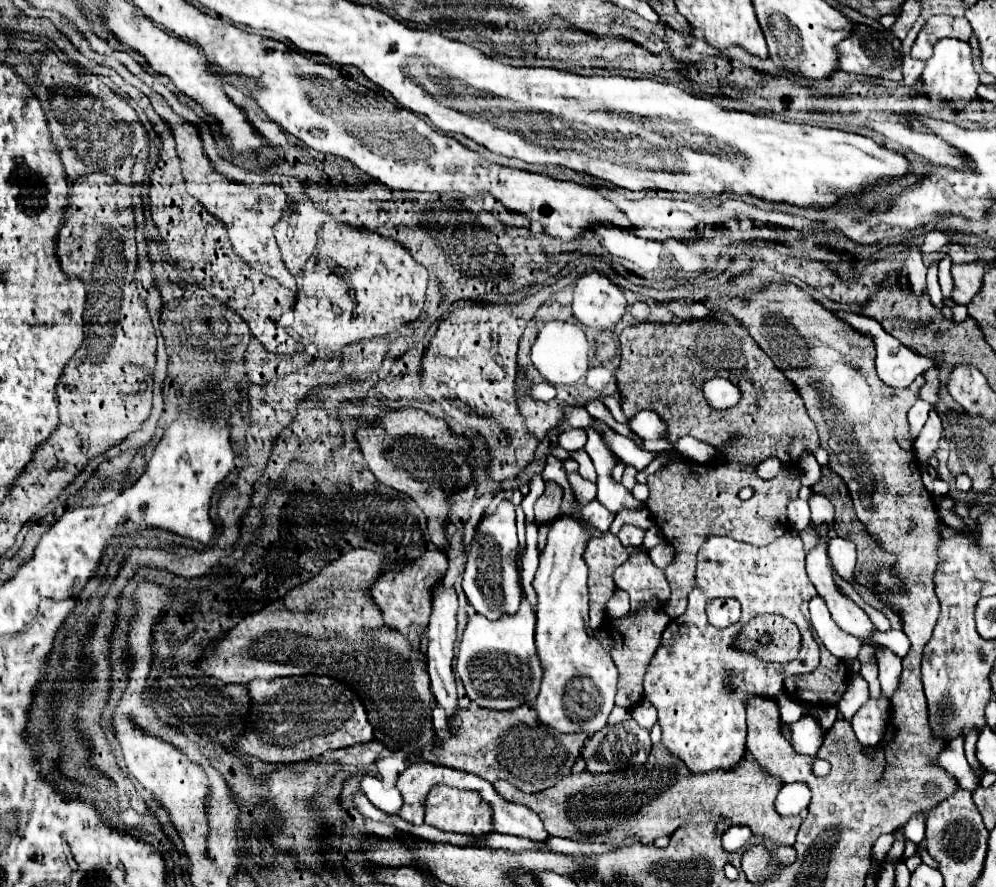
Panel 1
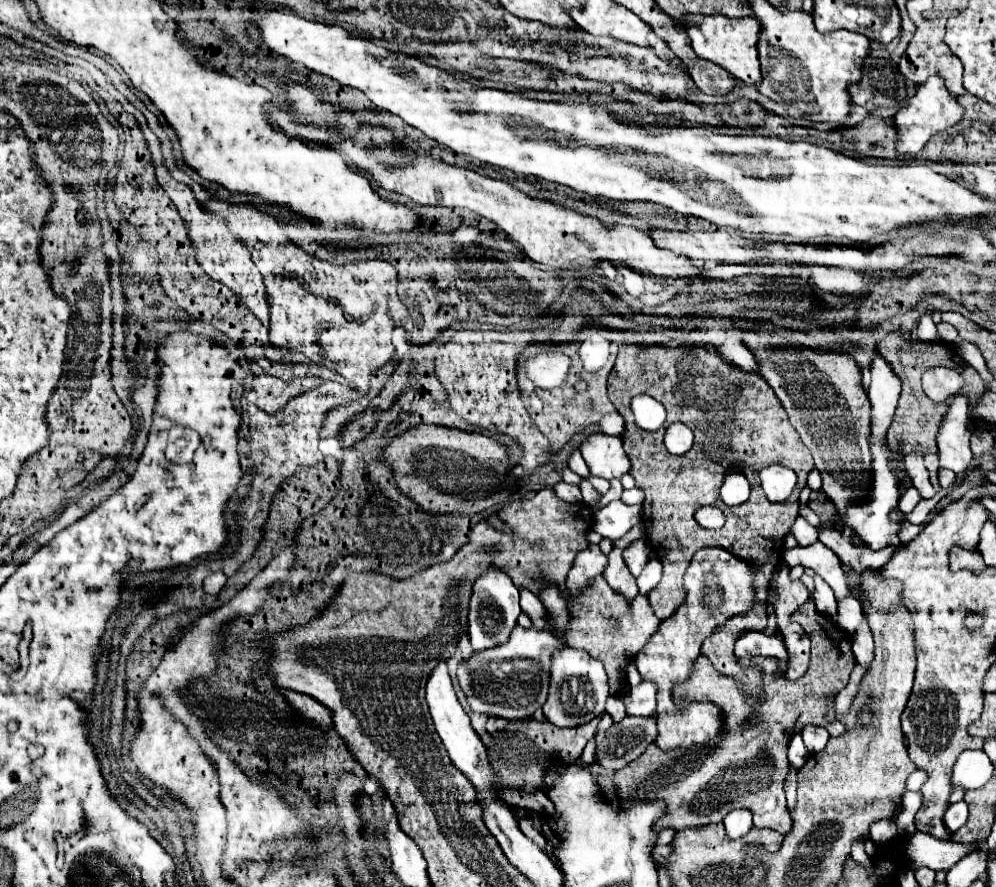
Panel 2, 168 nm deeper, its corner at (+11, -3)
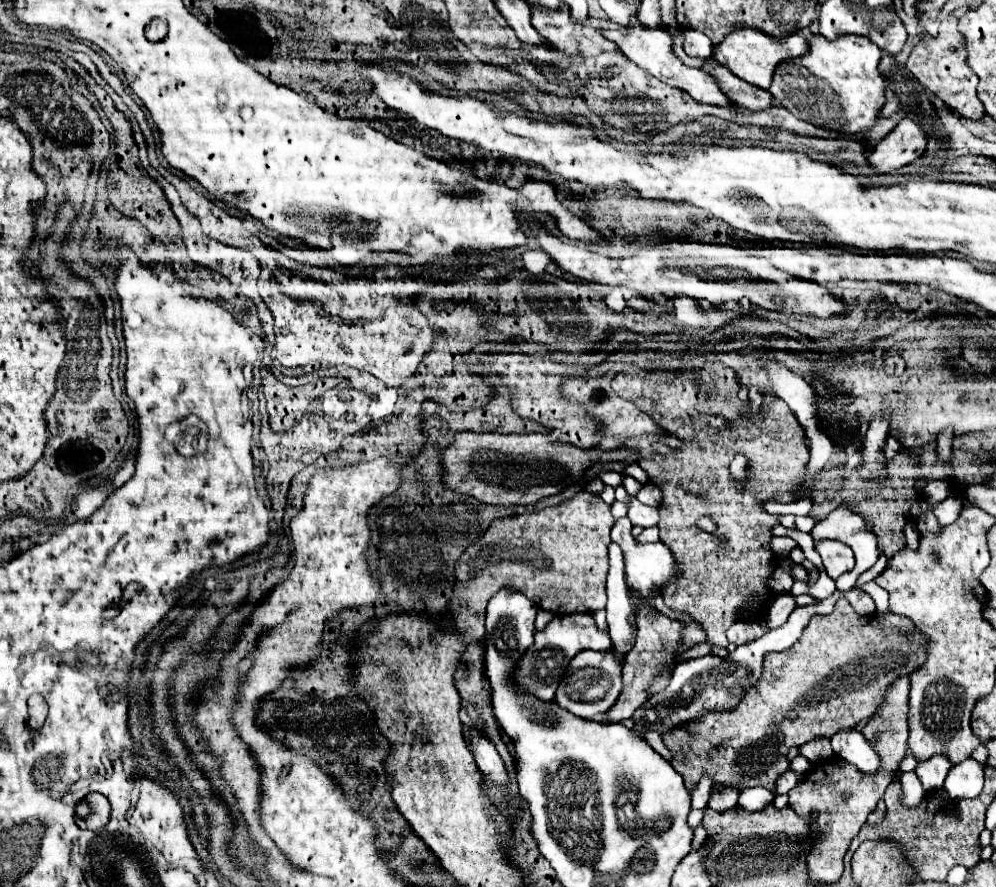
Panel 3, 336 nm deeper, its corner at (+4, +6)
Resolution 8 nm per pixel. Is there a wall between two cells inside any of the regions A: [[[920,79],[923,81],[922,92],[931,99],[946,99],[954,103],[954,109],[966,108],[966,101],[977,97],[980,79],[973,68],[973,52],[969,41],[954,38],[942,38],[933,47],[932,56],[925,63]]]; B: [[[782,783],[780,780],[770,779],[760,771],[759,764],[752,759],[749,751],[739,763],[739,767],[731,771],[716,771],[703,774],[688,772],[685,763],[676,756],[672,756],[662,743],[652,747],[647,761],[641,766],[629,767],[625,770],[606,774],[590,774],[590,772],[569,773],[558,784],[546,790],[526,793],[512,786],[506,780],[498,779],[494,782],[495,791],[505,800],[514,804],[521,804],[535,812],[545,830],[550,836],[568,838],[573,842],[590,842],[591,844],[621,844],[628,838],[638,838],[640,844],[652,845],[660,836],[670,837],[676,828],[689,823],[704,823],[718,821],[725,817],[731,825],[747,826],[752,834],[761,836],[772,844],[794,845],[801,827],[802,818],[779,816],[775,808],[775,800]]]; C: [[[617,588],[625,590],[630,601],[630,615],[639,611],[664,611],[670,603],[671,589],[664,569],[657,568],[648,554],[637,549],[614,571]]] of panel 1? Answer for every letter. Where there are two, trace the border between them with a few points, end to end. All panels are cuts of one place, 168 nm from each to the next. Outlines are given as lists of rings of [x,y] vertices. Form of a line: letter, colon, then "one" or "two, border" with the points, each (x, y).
A: one
B: one
C: one

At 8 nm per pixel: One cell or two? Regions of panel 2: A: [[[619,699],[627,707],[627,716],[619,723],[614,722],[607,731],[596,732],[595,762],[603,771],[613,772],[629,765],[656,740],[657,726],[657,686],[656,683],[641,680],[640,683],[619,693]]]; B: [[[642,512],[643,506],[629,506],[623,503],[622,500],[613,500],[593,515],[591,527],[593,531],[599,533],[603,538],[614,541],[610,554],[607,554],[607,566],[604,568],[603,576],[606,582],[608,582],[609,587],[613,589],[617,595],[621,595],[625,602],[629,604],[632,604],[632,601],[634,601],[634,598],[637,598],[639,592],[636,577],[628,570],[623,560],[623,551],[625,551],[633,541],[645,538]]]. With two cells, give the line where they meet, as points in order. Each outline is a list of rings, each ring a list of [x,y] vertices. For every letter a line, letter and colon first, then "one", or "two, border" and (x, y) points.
A: two, border (656, 712), (654, 711), (646, 715), (627, 716)
B: two, border (641, 521), (638, 521), (614, 541)

